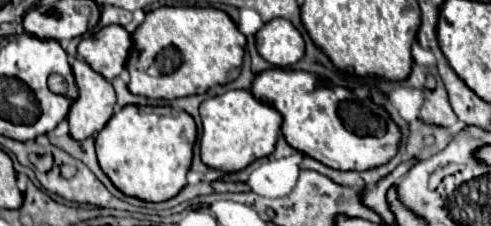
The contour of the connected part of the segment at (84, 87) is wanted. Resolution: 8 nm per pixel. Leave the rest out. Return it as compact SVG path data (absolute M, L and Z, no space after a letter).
M83 58L73 62L73 74L79 88L79 98L69 110L67 122L75 140L85 140L101 132L113 116L117 104L113 84L95 72Z

